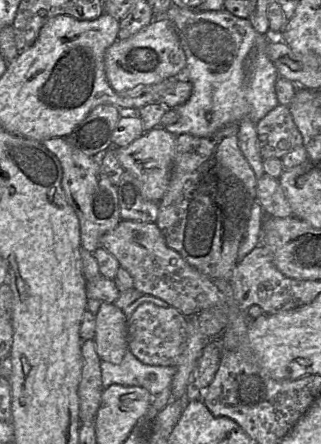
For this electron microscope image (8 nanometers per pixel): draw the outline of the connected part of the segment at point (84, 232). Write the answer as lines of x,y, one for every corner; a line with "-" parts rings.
52,137
42,144
59,160
62,167
61,187
68,204
73,208
79,221
81,247
93,253
100,247
100,238
112,231
120,222
116,186
100,168
100,162
73,147
66,138

